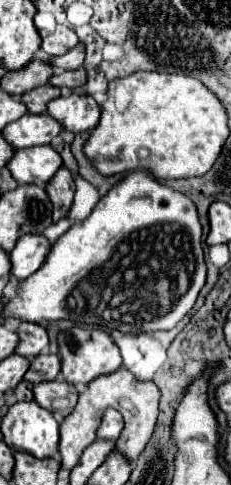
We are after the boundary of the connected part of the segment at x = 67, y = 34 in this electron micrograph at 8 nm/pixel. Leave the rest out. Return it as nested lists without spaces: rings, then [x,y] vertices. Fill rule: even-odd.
[[[57,24],[57,28],[53,32],[39,30],[39,34],[41,34],[41,50],[47,56],[65,54],[73,46],[77,46],[77,42],[79,42],[75,30],[73,28],[67,28],[67,26],[61,26],[61,24]]]

